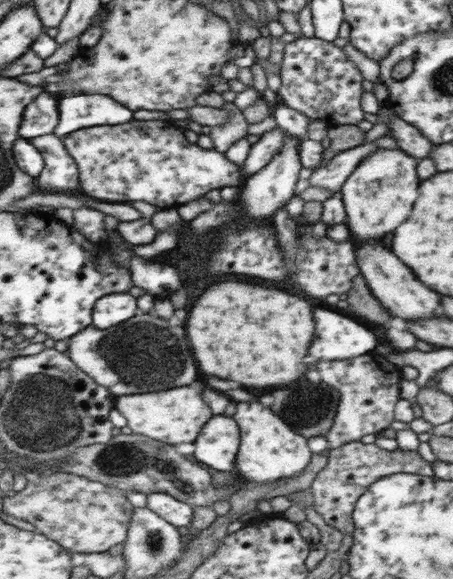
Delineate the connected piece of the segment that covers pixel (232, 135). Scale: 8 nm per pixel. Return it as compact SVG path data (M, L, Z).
M224 101L221 109L229 112L227 119L221 125L211 126L207 134L216 152L224 152L230 144L246 134L246 122L242 120L238 107L233 102Z

